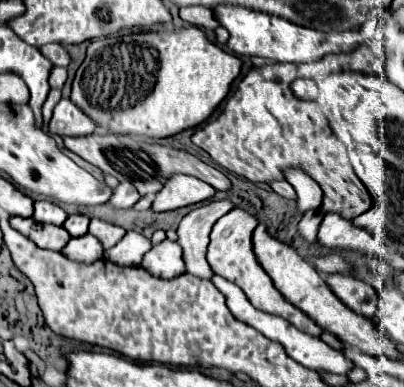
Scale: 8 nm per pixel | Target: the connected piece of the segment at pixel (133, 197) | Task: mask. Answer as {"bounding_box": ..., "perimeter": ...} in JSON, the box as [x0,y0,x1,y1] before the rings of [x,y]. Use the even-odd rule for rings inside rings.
{"bounding_box":[110,179,140,209],"perimeter":[[[124,179],[124,181],[120,181],[120,183],[112,189],[110,205],[112,205],[112,207],[128,209],[128,207],[132,207],[138,199],[140,199],[140,195],[138,195],[138,191],[134,189],[134,185],[132,185],[128,179]]]}

